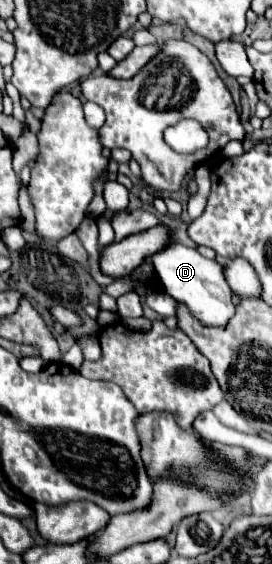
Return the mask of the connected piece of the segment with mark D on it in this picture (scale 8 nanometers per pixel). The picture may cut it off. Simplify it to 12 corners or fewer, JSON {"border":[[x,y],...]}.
{"border":[[171,242],[153,264],[163,290],[203,324],[235,314],[217,260]]}

